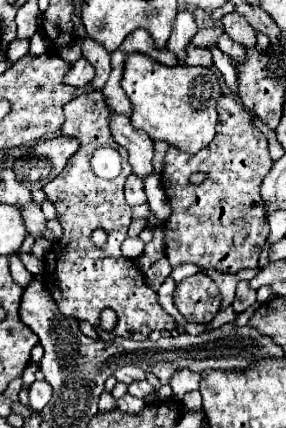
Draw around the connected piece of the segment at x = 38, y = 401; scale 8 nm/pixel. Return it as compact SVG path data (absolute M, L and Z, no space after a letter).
M42 380L42 382L34 382L34 384L30 386L30 390L28 390L30 408L36 410L36 412L40 412L40 410L48 404L50 396L52 396L52 386L50 386L46 380Z

